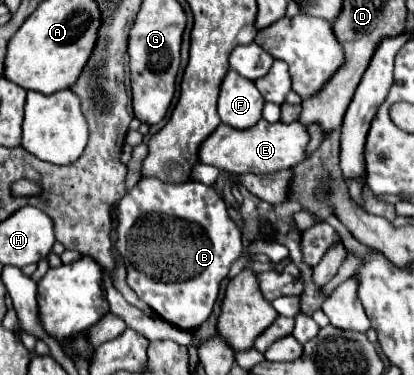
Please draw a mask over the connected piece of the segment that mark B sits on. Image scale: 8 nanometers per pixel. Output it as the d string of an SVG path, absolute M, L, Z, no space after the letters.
M142 177L116 207L116 251L126 267L126 283L134 293L146 301L164 321L178 329L192 331L200 327L212 313L218 299L220 281L228 275L230 265L242 255L242 231L228 215L228 205L208 185L186 181L180 185L158 181L156 177Z

